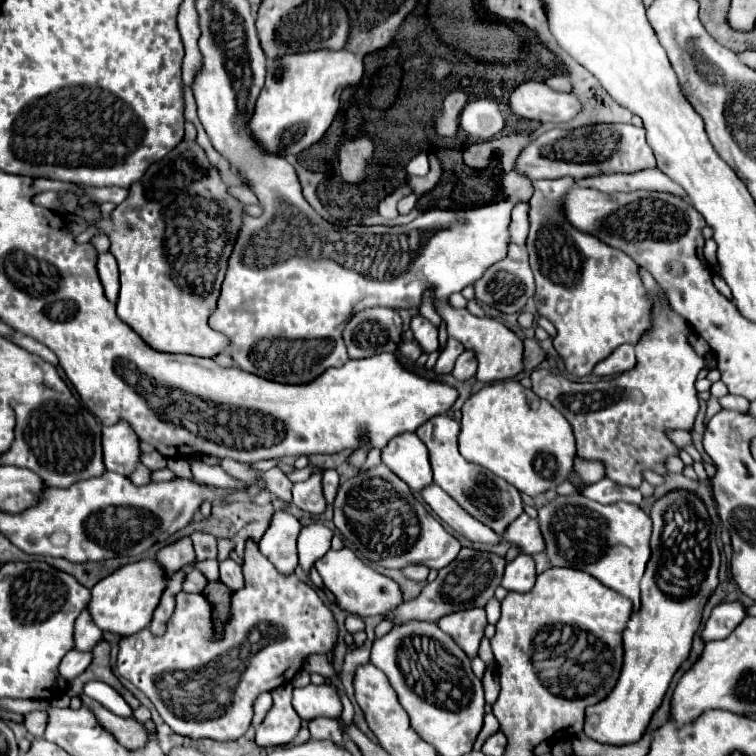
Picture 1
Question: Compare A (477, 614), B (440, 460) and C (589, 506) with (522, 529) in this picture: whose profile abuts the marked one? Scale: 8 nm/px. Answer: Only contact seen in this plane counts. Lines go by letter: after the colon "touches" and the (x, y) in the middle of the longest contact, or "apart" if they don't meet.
A: apart
B: touches (510, 523)
C: touches (541, 534)

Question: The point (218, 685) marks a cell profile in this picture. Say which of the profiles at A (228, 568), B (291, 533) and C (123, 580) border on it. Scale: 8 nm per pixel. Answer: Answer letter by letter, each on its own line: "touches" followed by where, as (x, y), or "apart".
A: touches (243, 580)
B: touches (272, 563)
C: touches (135, 632)

